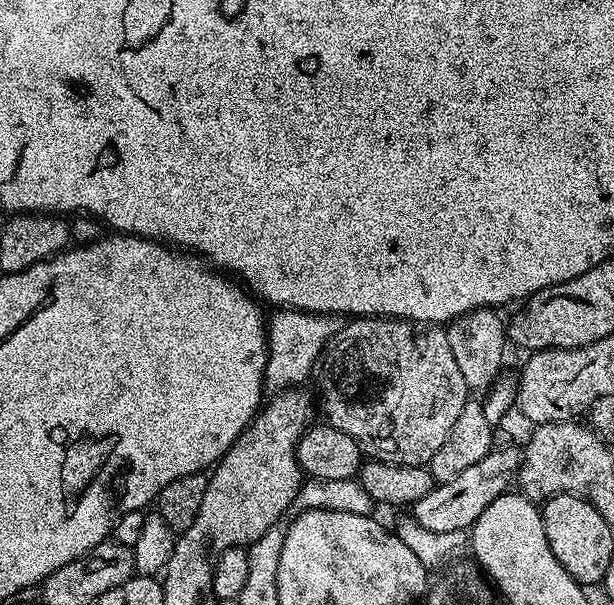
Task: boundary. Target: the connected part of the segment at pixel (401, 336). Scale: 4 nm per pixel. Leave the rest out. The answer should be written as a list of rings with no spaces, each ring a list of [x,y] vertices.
[[[354,318],[343,323],[319,354],[312,380],[318,383],[317,399],[333,428],[344,430],[369,459],[404,466],[429,465],[432,454],[436,454],[444,438],[448,438],[448,430],[452,430],[468,399],[464,374],[460,374],[456,366],[445,331],[438,326],[419,330],[409,320]]]

